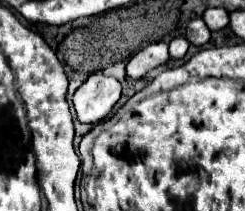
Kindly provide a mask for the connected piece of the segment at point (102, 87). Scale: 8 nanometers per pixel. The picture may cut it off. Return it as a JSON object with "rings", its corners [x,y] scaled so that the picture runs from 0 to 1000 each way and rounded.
{"rings":[[[416,346],[367,355],[302,441],[302,517],[327,583],[408,583],[498,450],[490,384]]]}

